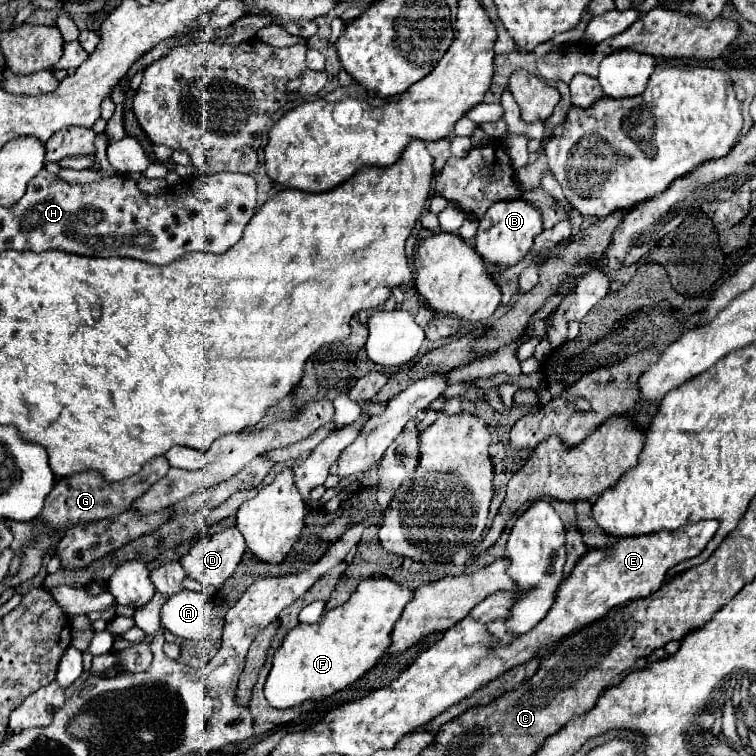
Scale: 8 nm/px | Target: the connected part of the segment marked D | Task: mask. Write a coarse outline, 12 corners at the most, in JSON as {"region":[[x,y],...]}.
{"region":[[226,528],[196,542],[180,562],[220,588],[234,574],[244,536]]}

